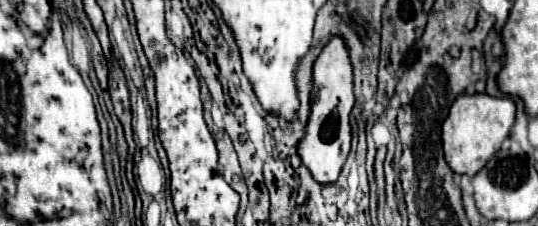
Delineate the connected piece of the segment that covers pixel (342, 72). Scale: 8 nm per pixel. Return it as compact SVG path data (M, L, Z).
M332 37L314 63L312 113L306 127L306 137L298 145L304 165L318 183L334 183L350 153L350 111L354 107L354 77L348 47L342 37Z

